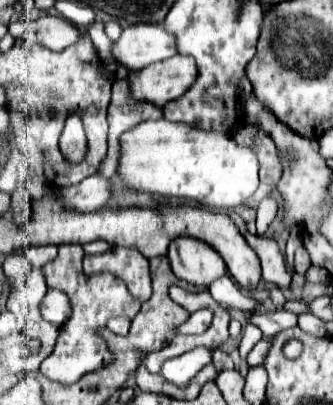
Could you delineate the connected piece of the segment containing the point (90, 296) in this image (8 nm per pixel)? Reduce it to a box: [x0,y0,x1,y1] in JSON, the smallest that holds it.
[40,244,142,384]

